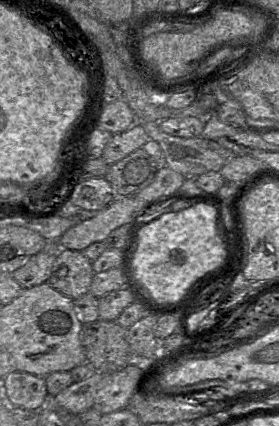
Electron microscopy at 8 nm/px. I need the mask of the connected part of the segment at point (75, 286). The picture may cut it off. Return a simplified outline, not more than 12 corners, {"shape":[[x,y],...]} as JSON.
{"shape":[[61,248],[47,283],[75,300],[89,293],[92,262]]}

